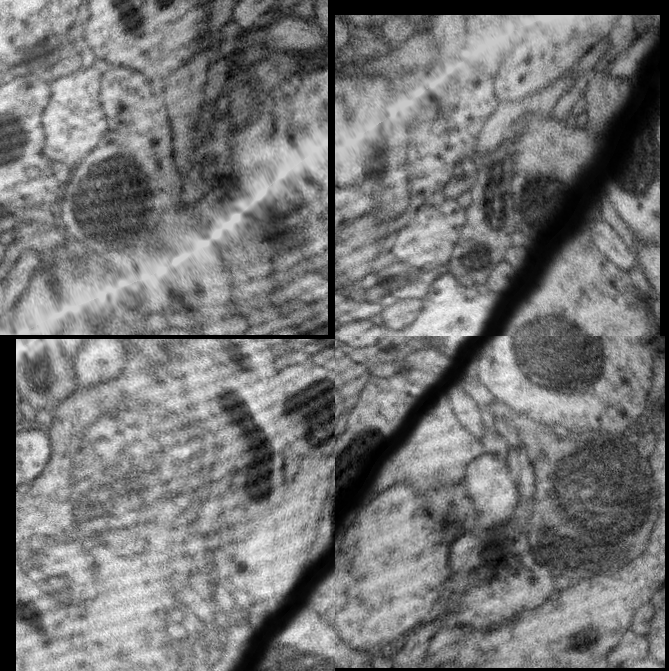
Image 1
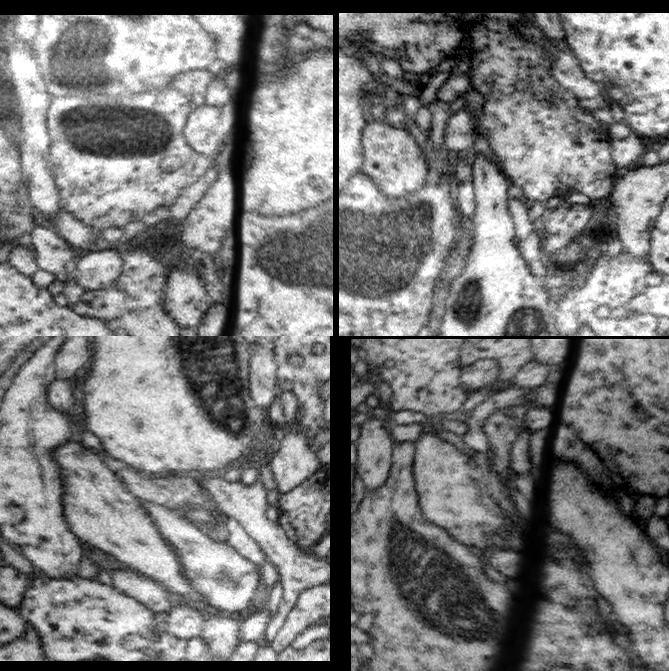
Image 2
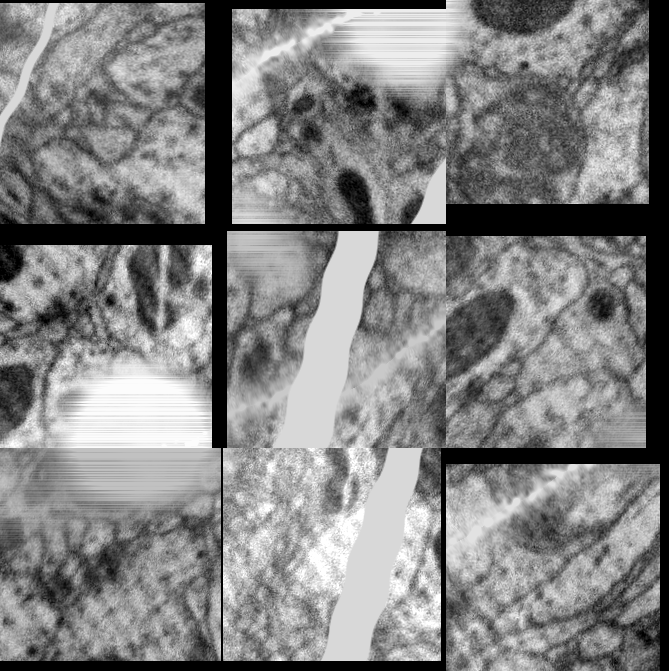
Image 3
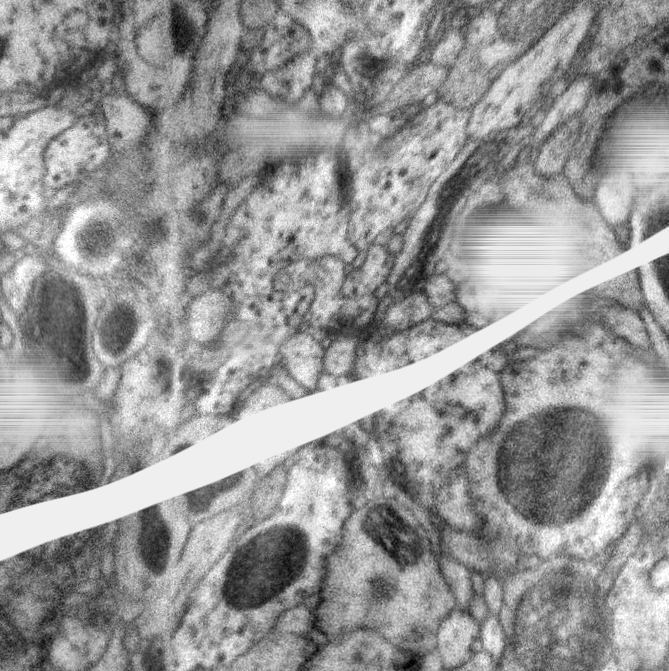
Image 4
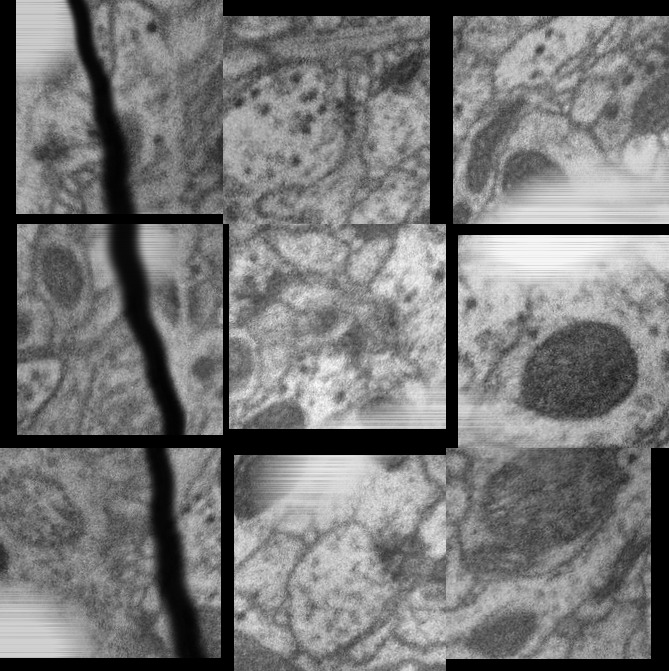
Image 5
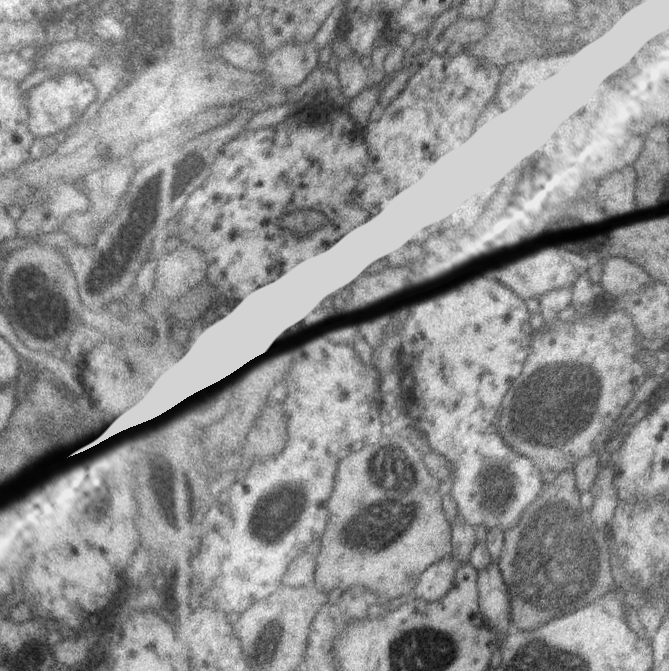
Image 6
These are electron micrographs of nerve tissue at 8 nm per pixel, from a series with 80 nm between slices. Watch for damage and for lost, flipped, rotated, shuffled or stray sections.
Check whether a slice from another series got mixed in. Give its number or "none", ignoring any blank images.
2

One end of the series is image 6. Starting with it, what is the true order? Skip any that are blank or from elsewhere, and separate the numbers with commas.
6, 4, 5, 1, 3

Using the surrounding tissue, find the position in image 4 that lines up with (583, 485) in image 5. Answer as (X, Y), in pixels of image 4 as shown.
(583, 625)

